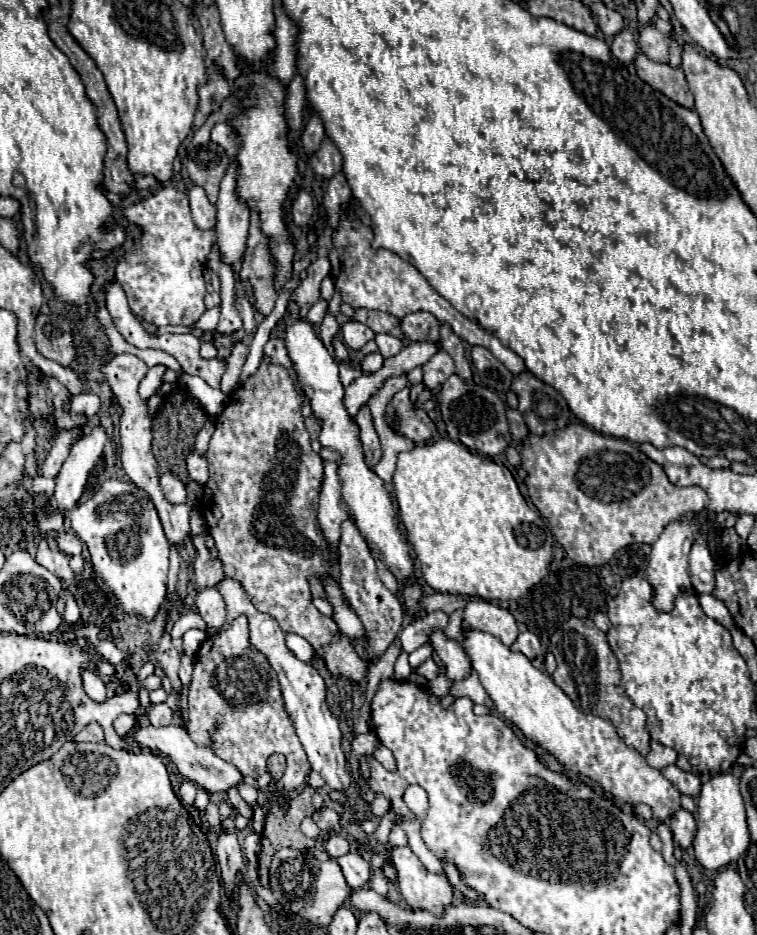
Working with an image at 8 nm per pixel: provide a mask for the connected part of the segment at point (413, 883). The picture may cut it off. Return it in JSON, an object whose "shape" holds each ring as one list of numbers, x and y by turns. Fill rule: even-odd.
{"shape":[[408,846,394,848,392,866,398,872,398,888,410,908,442,914,442,906,452,902,452,886,444,874,432,874,420,864]]}

